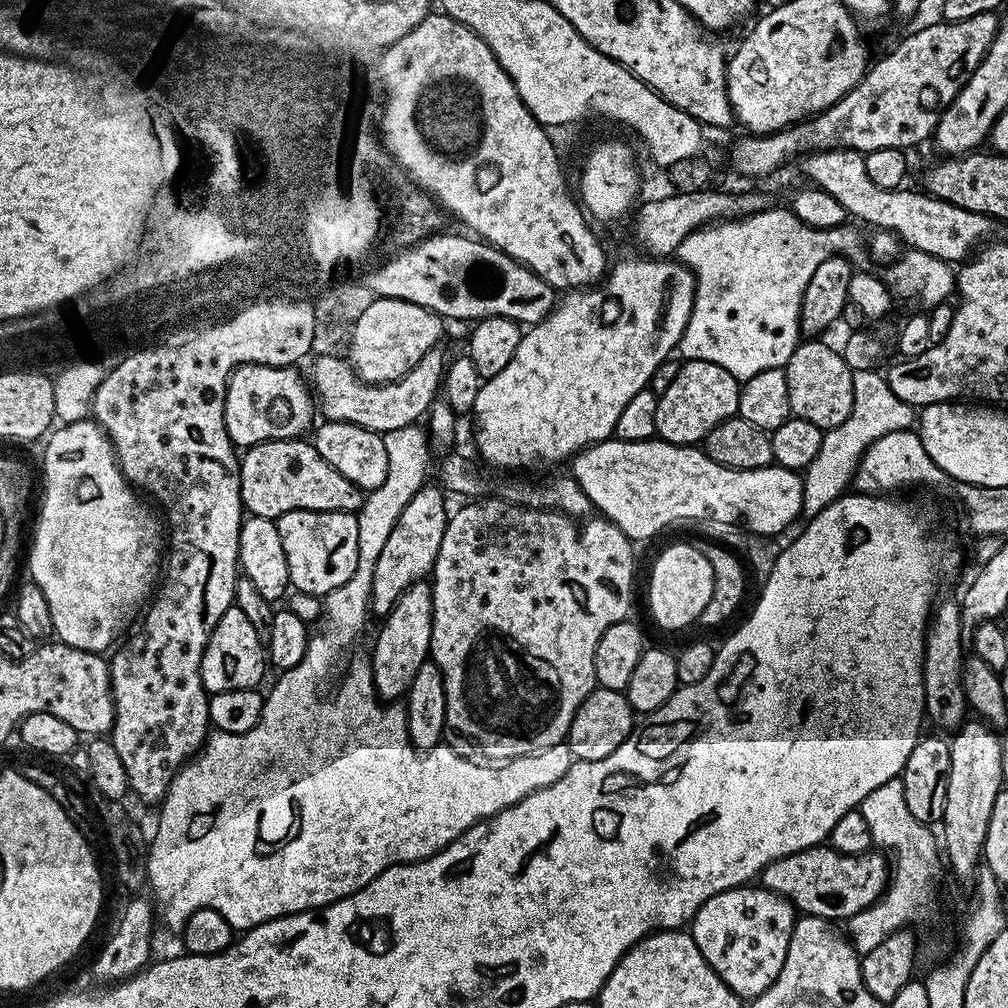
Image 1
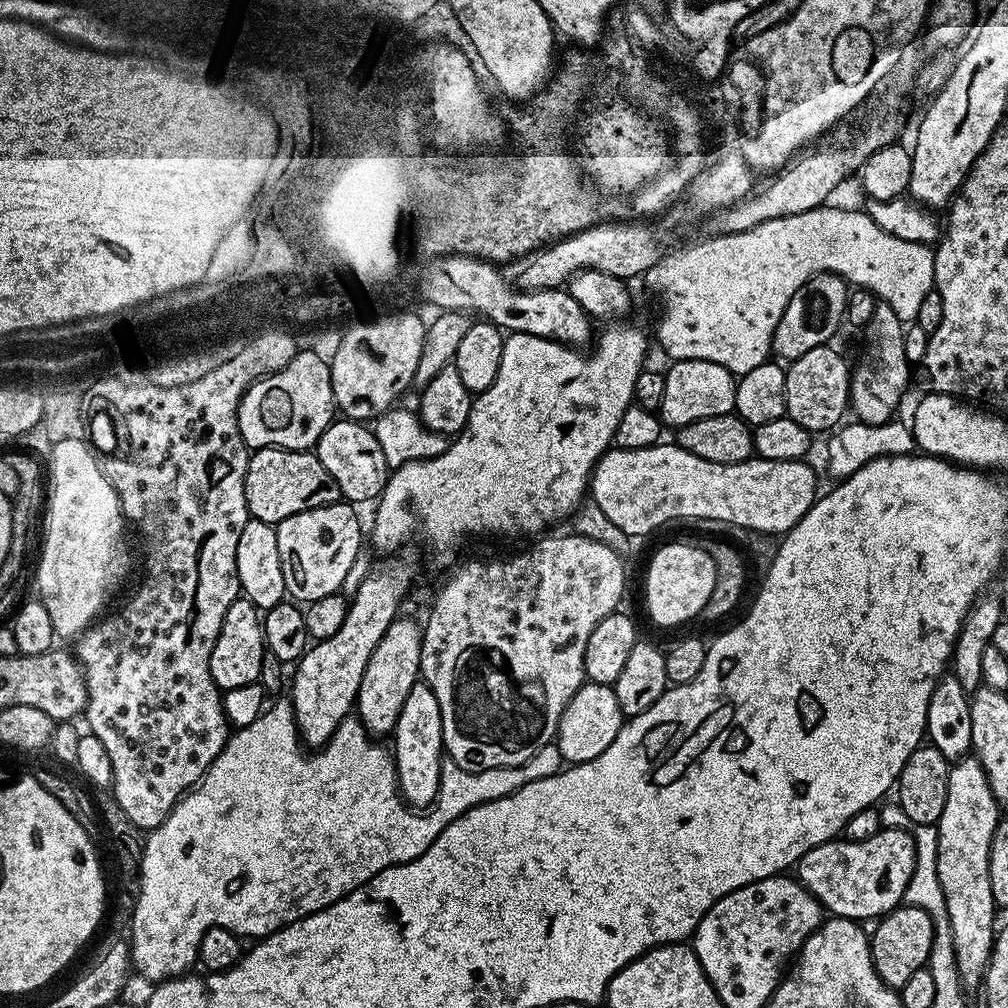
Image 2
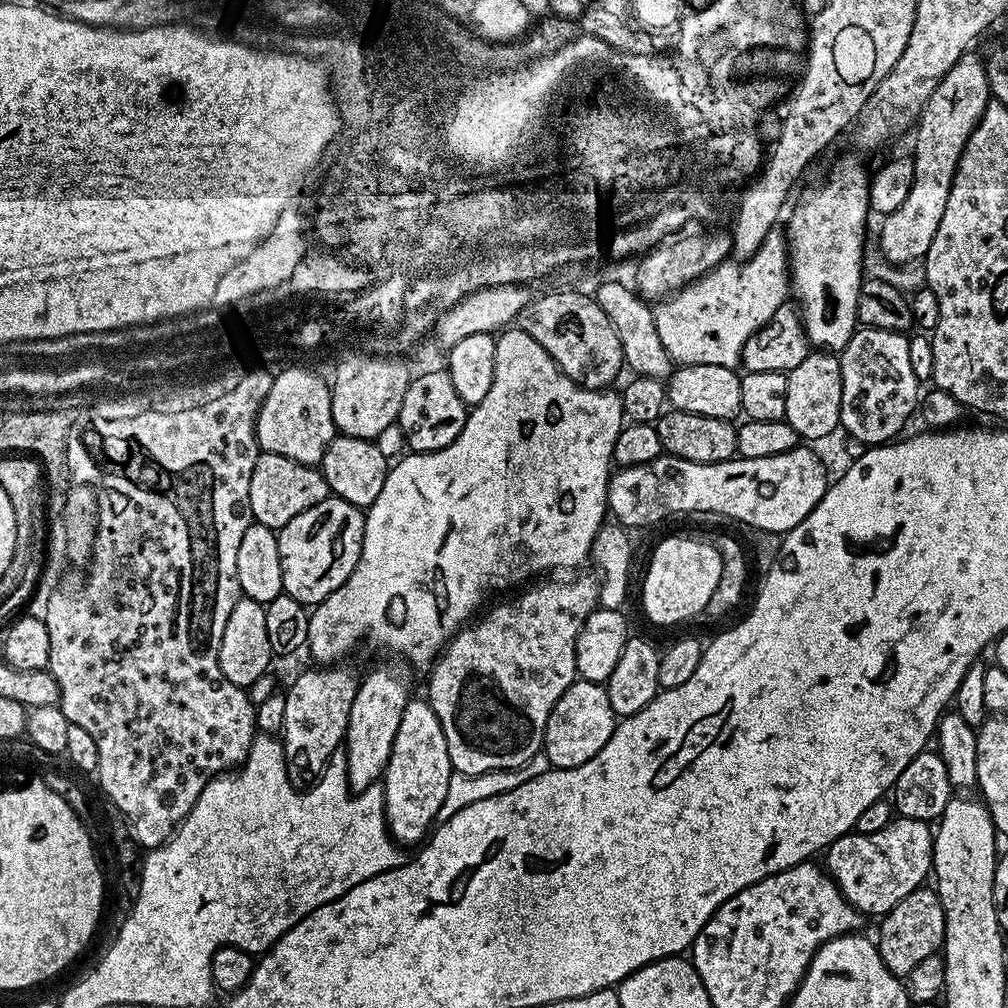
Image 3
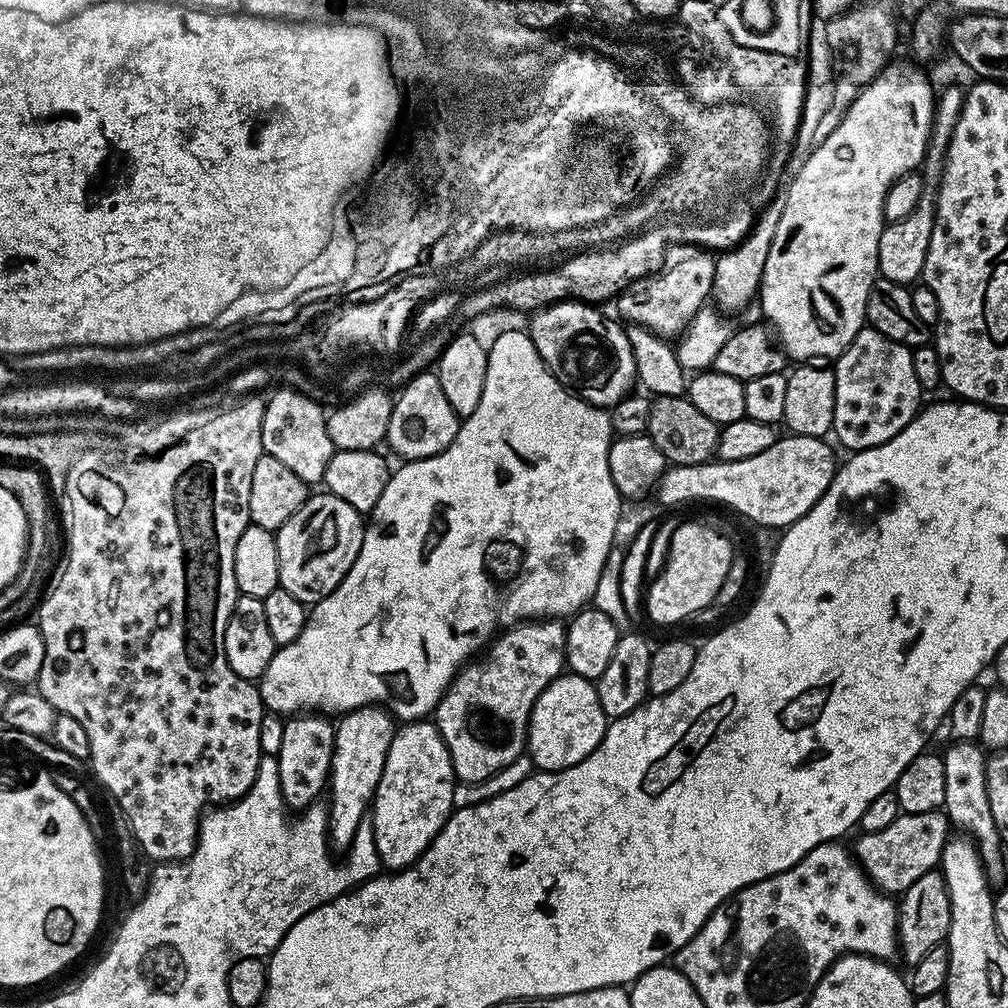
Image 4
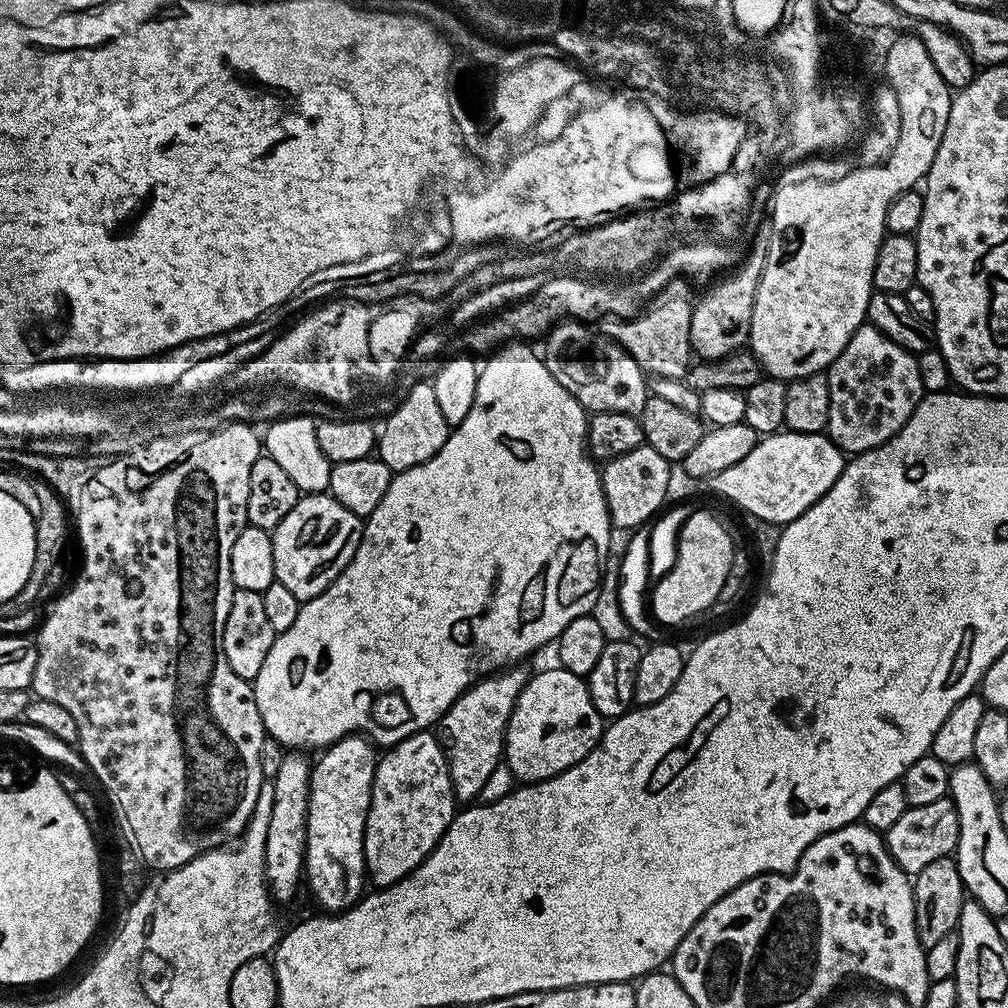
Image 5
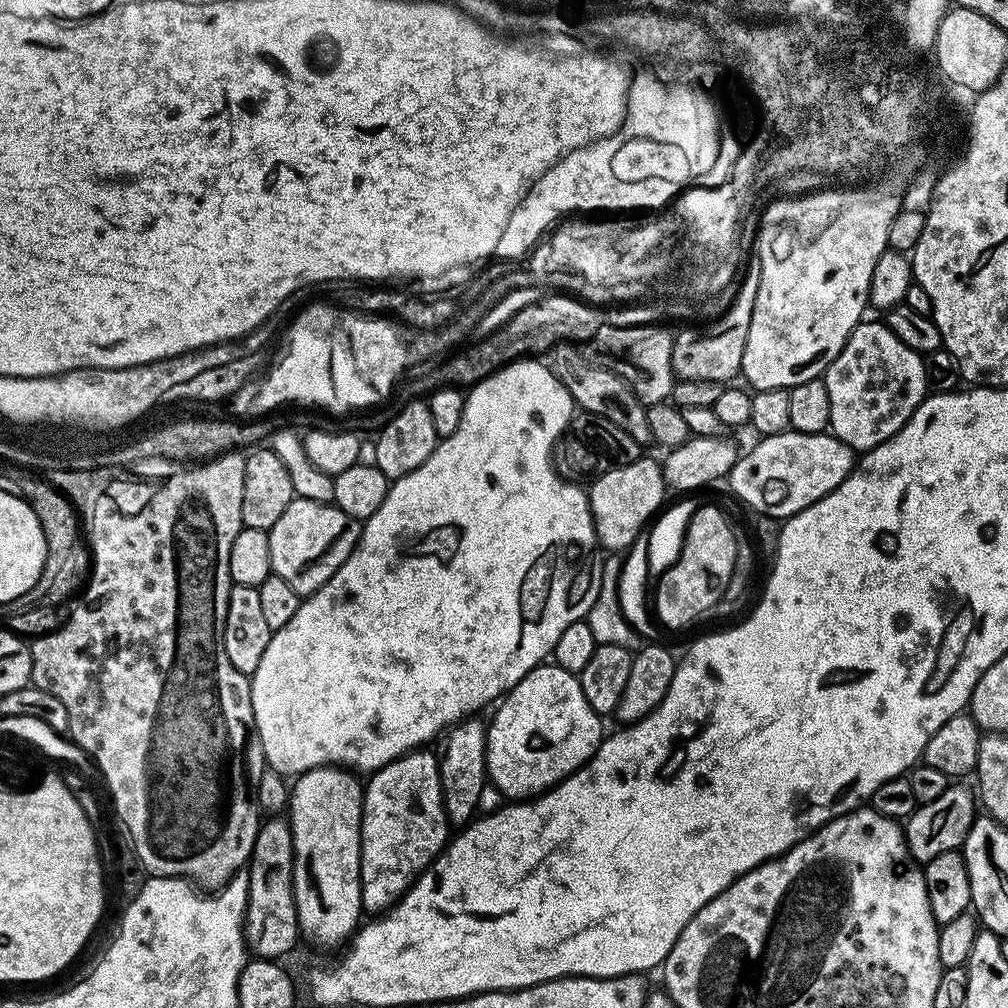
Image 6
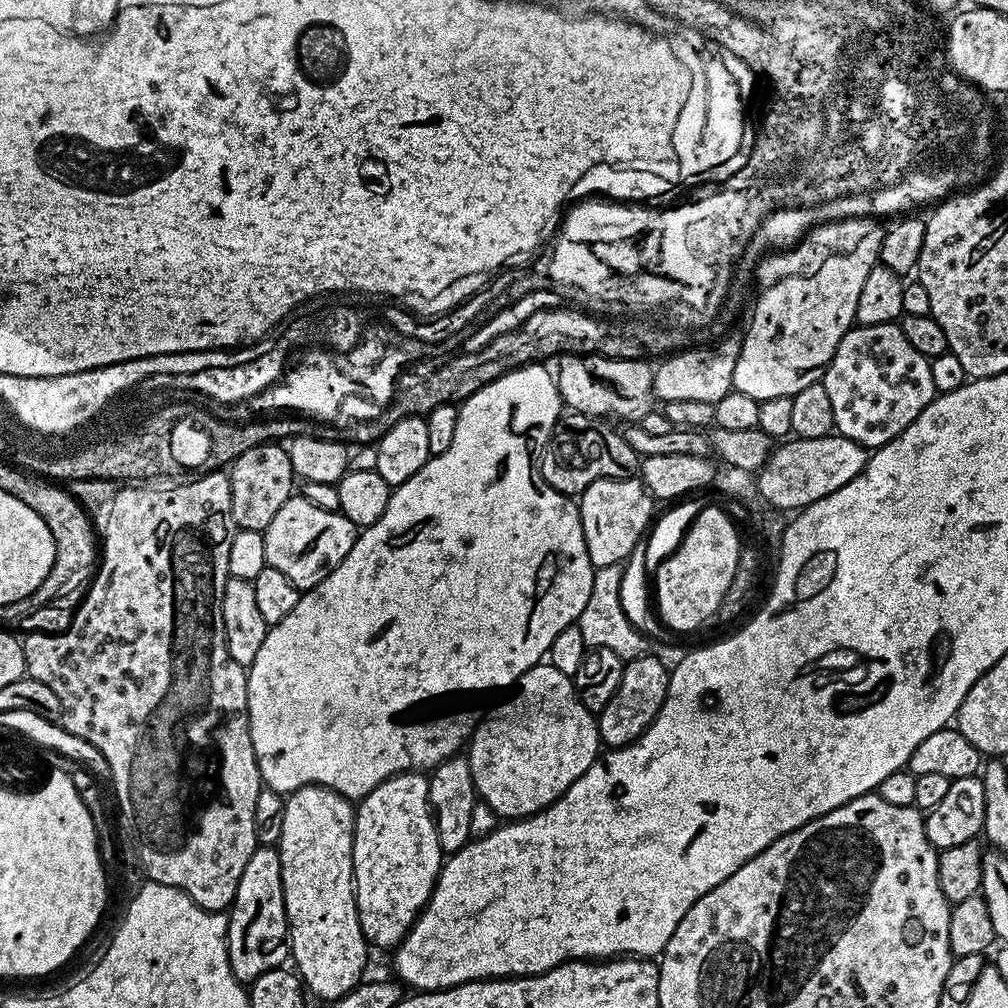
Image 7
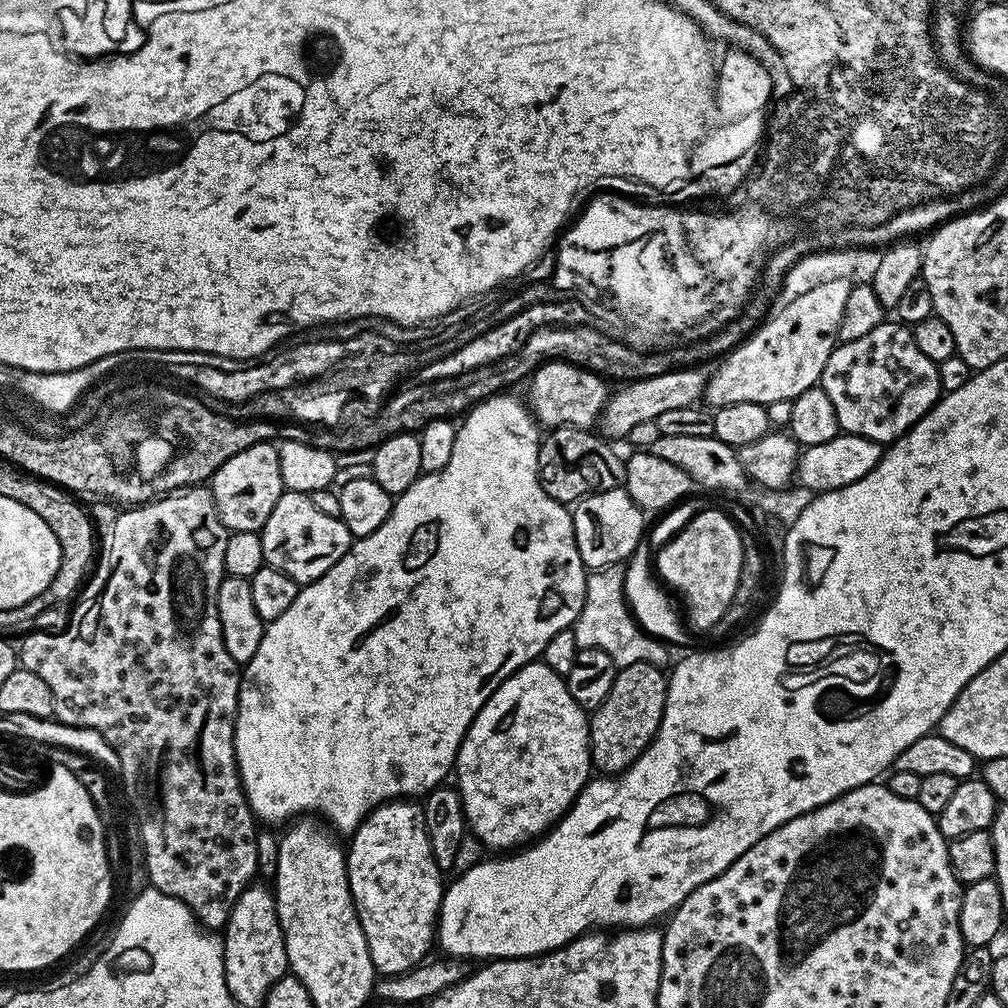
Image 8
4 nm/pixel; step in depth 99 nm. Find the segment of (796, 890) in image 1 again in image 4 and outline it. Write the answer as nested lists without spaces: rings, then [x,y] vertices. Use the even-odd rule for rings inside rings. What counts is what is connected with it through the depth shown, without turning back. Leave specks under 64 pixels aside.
[[[943,811],[927,812],[926,814],[910,814],[903,813],[897,820],[890,822],[890,826],[886,826],[886,830],[878,830],[877,832],[865,832],[859,838],[856,848],[854,847],[854,855],[858,861],[859,867],[864,869],[865,876],[885,894],[902,894],[914,882],[918,882],[918,878],[922,878],[922,874],[933,871],[940,863],[940,856],[944,852],[944,846],[950,839],[950,821]]]

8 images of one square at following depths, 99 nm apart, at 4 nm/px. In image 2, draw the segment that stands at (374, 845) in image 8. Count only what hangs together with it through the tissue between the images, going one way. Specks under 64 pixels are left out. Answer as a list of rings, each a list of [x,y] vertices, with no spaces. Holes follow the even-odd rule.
[[[418,682],[410,694],[406,694],[406,702],[402,702],[402,714],[398,714],[394,729],[395,736],[394,759],[400,794],[405,804],[417,810],[427,809],[436,802],[440,789],[440,766],[445,755],[442,714],[438,710],[438,698],[434,698],[434,690],[430,690],[428,684]]]

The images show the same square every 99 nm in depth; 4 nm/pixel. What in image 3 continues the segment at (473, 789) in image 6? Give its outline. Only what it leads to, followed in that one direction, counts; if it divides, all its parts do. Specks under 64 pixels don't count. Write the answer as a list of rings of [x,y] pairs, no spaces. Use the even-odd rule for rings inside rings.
[[[595,575],[576,576],[573,580],[556,579],[560,578],[544,578],[525,587],[516,594],[521,596],[490,609],[488,613],[485,611],[475,622],[461,628],[427,673],[426,699],[434,714],[438,714],[455,771],[486,774],[503,768],[517,768],[542,751],[546,722],[558,698],[562,698],[564,691],[578,679],[578,630],[582,630],[582,622],[586,622],[600,602],[600,586]]]

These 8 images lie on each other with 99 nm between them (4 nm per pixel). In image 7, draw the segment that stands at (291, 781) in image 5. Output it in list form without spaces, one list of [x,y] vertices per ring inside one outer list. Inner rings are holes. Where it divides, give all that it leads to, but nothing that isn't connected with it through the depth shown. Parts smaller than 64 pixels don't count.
[[[257,846],[254,854],[250,854],[250,862],[246,862],[246,870],[242,870],[242,878],[238,878],[238,890],[227,918],[228,957],[232,972],[241,982],[257,980],[262,974],[266,974],[266,970],[279,968],[289,959],[288,919],[286,902],[282,894],[282,862],[275,847]]]

